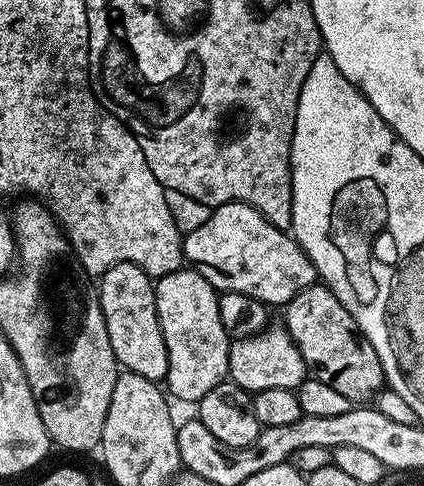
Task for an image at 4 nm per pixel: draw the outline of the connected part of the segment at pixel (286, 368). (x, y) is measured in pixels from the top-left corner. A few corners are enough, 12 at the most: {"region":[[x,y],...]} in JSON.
{"region":[[286,327],[232,343],[230,383],[254,394],[308,379]]}

